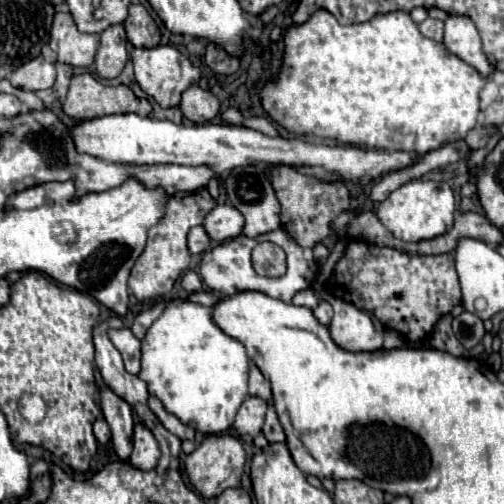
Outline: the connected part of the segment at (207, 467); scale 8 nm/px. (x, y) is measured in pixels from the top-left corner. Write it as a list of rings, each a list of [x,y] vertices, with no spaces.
[[[209,434],[191,454],[185,458],[185,472],[189,474],[189,480],[203,498],[219,496],[227,488],[235,488],[241,482],[245,466],[245,450],[239,438],[231,434]]]

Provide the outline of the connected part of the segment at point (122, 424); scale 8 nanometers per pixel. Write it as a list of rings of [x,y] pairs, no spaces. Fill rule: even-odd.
[[[109,388],[101,390],[101,408],[105,414],[105,420],[111,428],[111,442],[121,460],[129,460],[133,452],[133,412],[131,406],[121,400],[117,394],[113,394]]]

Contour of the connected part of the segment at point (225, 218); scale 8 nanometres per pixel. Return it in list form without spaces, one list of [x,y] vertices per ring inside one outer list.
[[[223,204],[215,206],[203,220],[203,228],[209,234],[211,240],[223,242],[229,238],[235,238],[243,230],[243,216],[233,206]]]

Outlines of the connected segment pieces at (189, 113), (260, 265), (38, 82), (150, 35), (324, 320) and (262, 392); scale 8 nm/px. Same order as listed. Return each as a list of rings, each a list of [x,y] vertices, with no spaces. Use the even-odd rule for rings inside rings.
[[[193,86],[183,92],[179,108],[187,120],[195,124],[205,124],[219,114],[219,98],[207,90],[201,90],[199,86]]]
[[[259,242],[253,248],[253,268],[259,276],[279,278],[285,274],[285,252],[273,242]]]
[[[43,56],[33,58],[29,64],[23,64],[17,68],[17,72],[11,74],[11,84],[29,92],[51,88],[55,82],[55,66],[45,62]]]
[[[131,4],[129,6],[129,16],[123,22],[127,30],[127,38],[135,48],[155,48],[161,40],[159,28],[151,14],[141,6],[141,4]]]
[[[321,302],[319,304],[319,308],[315,308],[313,310],[313,314],[315,314],[315,318],[321,322],[321,324],[329,324],[331,322],[331,316],[333,316],[333,308],[327,304],[327,302]]]
[[[251,362],[251,374],[249,374],[249,394],[261,396],[263,400],[271,400],[271,386],[253,362]]]

